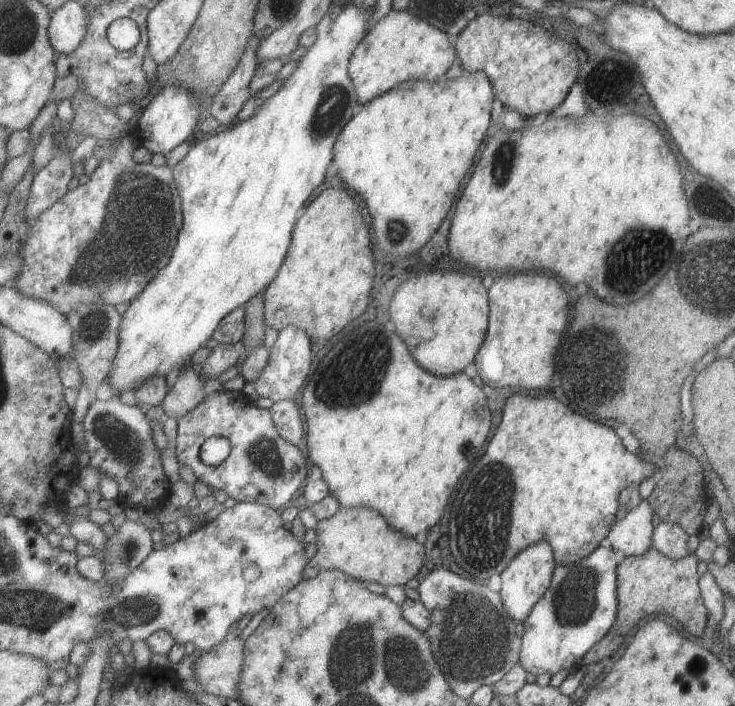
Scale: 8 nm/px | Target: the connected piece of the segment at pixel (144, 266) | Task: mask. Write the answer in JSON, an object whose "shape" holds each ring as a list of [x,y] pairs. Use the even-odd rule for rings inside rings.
{"shape":[[[123,136],[121,139],[113,140],[111,146],[114,148],[115,155],[108,160],[103,161],[101,159],[101,167],[93,174],[86,175],[84,179],[81,180],[79,184],[75,184],[71,191],[63,196],[62,200],[59,200],[49,211],[46,211],[43,215],[40,215],[37,219],[27,219],[27,230],[25,230],[25,236],[21,243],[24,244],[24,248],[22,249],[22,256],[24,257],[24,272],[16,279],[16,282],[12,284],[13,287],[16,287],[21,293],[25,294],[29,297],[37,297],[38,299],[44,299],[55,305],[59,311],[62,311],[67,316],[75,307],[78,307],[81,304],[88,303],[96,303],[97,301],[101,301],[102,303],[111,303],[113,305],[130,302],[133,303],[138,297],[148,288],[149,284],[159,275],[159,272],[162,272],[172,260],[174,256],[175,250],[178,248],[178,241],[181,236],[181,232],[184,228],[184,203],[182,202],[182,197],[178,188],[178,185],[174,180],[174,170],[173,168],[169,168],[169,166],[162,165],[156,166],[153,162],[149,164],[137,164],[137,162],[133,162],[133,152],[137,150],[135,146],[133,146],[133,140],[131,140],[131,136]]]}

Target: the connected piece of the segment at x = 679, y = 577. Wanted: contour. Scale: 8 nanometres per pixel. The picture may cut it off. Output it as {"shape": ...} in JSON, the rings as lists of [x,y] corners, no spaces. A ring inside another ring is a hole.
{"shape":[[[651,547],[641,556],[625,555],[616,566],[616,599],[617,610],[615,622],[607,630],[607,634],[596,642],[581,659],[586,666],[600,661],[605,656],[613,654],[623,640],[623,636],[649,614],[663,613],[673,617],[681,626],[695,638],[703,635],[708,612],[703,604],[695,567],[698,560],[694,553],[687,554],[679,560],[671,560]]]}

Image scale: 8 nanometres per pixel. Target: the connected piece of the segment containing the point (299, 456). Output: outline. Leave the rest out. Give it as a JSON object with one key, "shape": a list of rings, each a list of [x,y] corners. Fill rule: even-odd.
{"shape":[[[241,391],[215,392],[209,396],[191,414],[183,416],[178,421],[177,438],[175,440],[176,455],[180,465],[192,467],[198,480],[216,490],[225,491],[237,503],[260,503],[270,508],[283,510],[294,504],[295,497],[309,470],[307,460],[299,446],[285,440],[279,433],[278,426],[269,409],[259,408]],[[213,436],[225,436],[231,442],[231,455],[218,466],[210,466],[202,460],[202,448]]]}

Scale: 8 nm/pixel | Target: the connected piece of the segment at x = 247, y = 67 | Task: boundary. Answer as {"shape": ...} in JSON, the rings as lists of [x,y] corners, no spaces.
{"shape":[[[256,34],[252,36],[247,49],[233,75],[223,84],[219,93],[215,96],[210,114],[219,121],[223,129],[233,126],[237,120],[237,114],[245,106],[245,102],[252,98],[251,80],[259,68],[258,51],[262,40]]]}

